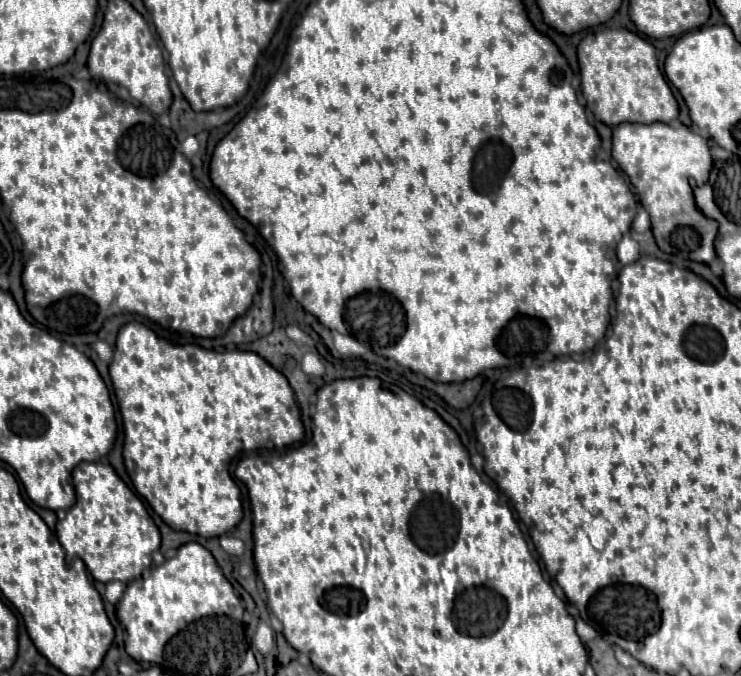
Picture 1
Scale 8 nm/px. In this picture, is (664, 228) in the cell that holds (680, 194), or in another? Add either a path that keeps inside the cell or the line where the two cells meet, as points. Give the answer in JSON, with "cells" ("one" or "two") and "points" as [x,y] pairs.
{"cells":"one","points":[[667,211]]}

